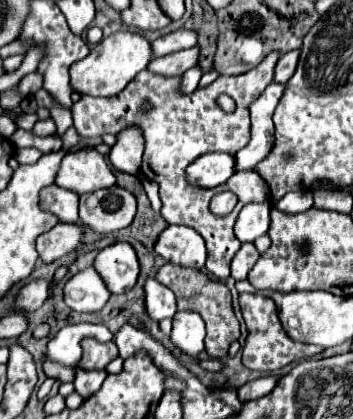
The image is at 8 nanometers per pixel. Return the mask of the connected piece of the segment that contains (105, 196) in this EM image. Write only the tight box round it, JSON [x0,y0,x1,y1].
[79,185,135,235]

